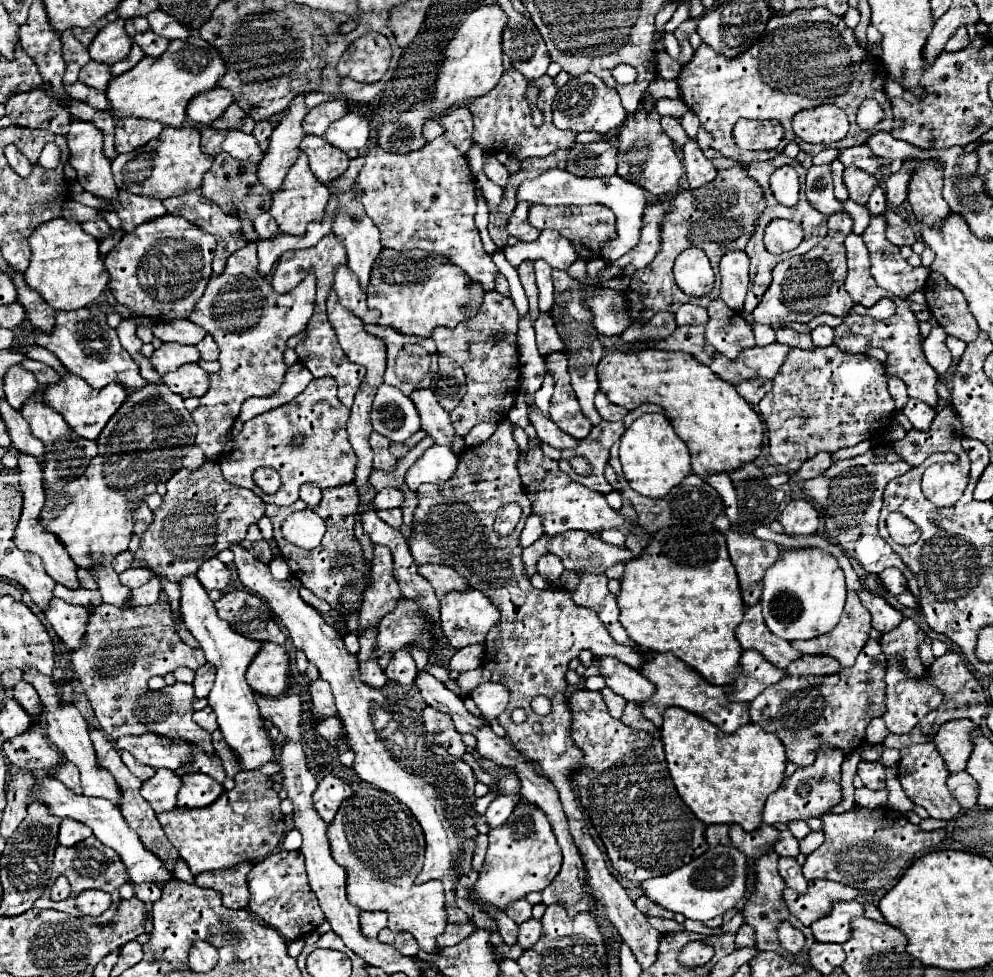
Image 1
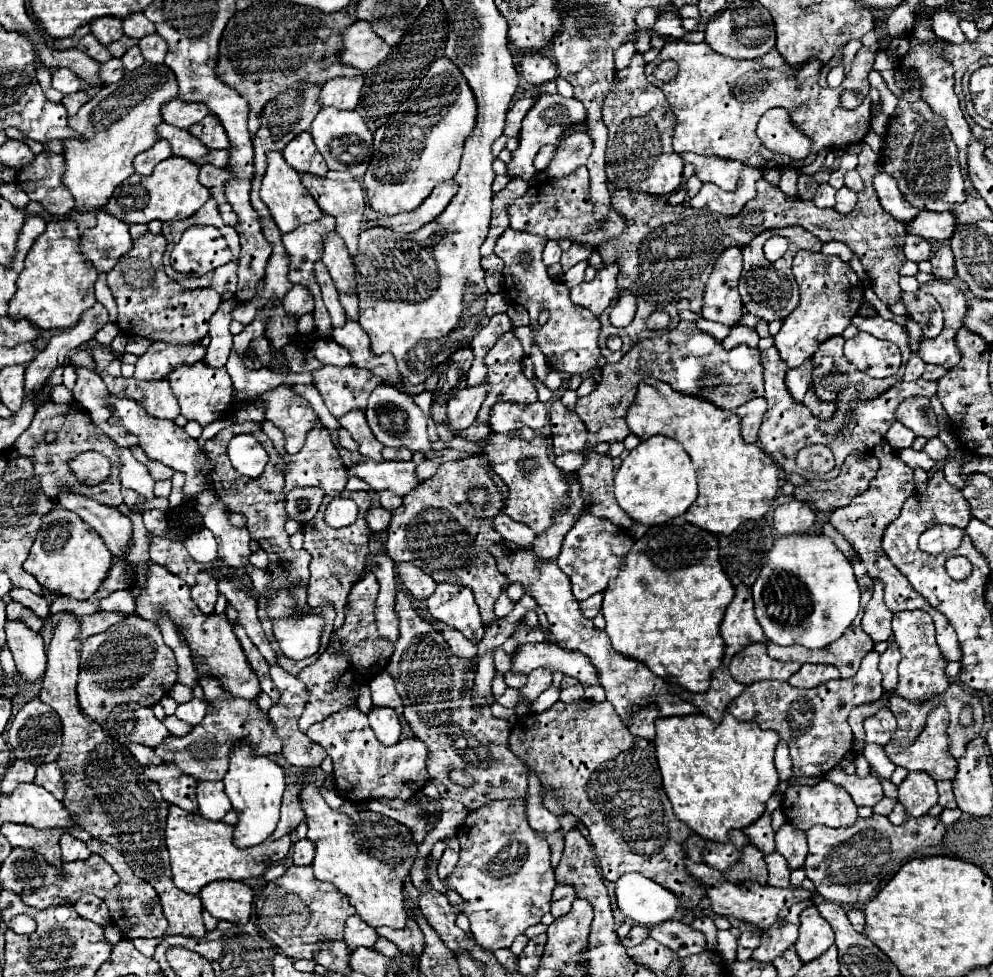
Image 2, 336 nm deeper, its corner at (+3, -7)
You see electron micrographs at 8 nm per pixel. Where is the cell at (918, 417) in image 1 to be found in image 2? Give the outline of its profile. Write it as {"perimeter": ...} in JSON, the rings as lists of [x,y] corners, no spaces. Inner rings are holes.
{"perimeter":[[[931,438],[931,440],[927,442],[927,446],[925,446],[925,452],[927,452],[935,462],[939,462],[939,460],[947,460],[947,456],[949,456],[947,446],[945,446],[939,438]]]}

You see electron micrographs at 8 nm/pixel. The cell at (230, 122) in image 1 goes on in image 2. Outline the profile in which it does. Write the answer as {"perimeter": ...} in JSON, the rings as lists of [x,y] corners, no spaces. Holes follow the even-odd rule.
{"perimeter":[[[211,114],[205,116],[201,122],[193,124],[189,128],[189,132],[193,132],[193,136],[197,136],[209,150],[227,150],[229,148],[229,140],[227,140],[227,134],[225,134],[221,122],[215,120]]]}

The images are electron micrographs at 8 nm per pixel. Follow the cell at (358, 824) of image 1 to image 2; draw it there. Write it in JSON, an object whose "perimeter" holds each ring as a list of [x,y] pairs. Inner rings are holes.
{"perimeter":[[[303,784],[299,790],[305,810],[307,840],[315,844],[313,872],[321,882],[331,882],[347,896],[357,916],[371,928],[405,928],[407,910],[403,904],[403,880],[417,856],[417,844],[411,832],[391,818],[377,812],[357,812],[351,802],[337,810],[329,808],[315,784]]]}

